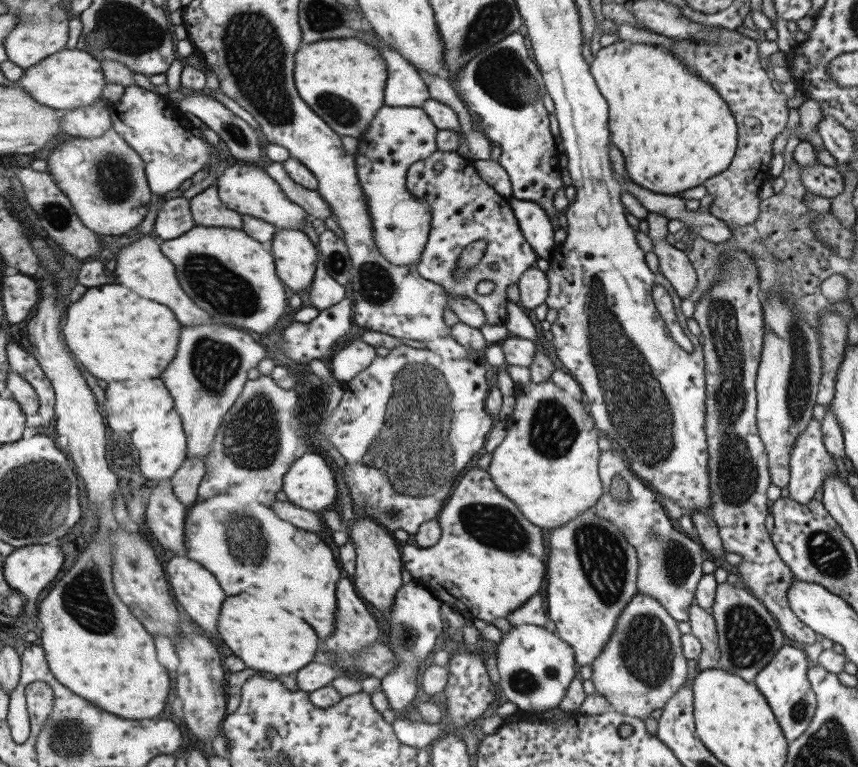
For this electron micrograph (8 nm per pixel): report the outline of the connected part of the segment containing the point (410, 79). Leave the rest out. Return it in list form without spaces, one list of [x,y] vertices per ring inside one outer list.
[[[373,32],[374,40],[369,42],[384,58],[388,69],[387,86],[384,88],[384,105],[394,107],[417,107],[430,99],[428,86],[421,80],[416,68],[395,50],[379,41]]]

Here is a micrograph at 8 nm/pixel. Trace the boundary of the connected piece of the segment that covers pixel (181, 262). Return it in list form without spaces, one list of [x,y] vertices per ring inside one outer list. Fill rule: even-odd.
[[[195,225],[183,236],[162,241],[165,256],[175,263],[177,278],[185,292],[201,304],[217,324],[241,326],[267,334],[275,330],[287,314],[289,298],[275,270],[275,255],[260,240],[244,230]]]

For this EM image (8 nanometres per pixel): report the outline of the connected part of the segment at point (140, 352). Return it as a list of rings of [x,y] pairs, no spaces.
[[[118,283],[87,288],[83,298],[65,310],[65,338],[83,366],[101,380],[157,378],[177,354],[181,324],[165,304],[145,300]]]

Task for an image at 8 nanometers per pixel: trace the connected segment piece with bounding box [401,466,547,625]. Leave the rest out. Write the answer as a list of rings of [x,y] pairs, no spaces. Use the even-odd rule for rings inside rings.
[[[477,466],[463,474],[436,516],[441,529],[433,546],[421,548],[405,544],[401,548],[401,562],[413,581],[420,582],[441,604],[464,614],[471,620],[479,618],[493,625],[495,618],[521,606],[529,597],[542,593],[545,580],[545,532],[531,524],[521,512],[495,488],[485,470]]]

